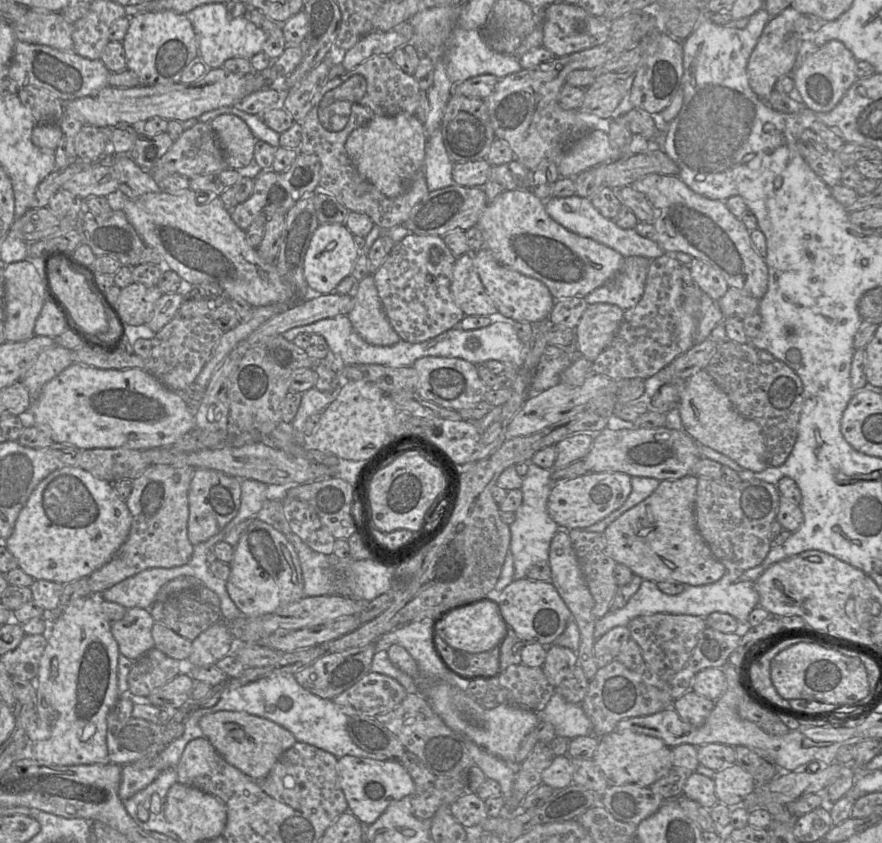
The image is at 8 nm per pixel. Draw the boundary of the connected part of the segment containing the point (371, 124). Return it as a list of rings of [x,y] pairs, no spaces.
[[[402,113],[395,116],[376,116],[355,129],[348,136],[345,149],[358,173],[380,193],[393,198],[402,194],[419,170],[423,170],[427,135],[424,125],[415,115]]]

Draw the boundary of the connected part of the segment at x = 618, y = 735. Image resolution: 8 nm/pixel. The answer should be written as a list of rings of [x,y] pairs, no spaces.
[[[628,730],[613,731],[599,737],[592,760],[600,767],[608,780],[608,787],[625,784],[649,787],[673,768],[671,748],[664,741]]]

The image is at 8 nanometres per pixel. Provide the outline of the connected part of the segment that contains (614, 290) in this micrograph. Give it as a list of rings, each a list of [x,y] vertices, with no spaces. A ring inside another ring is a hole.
[[[628,256],[617,274],[584,298],[590,304],[610,303],[624,311],[641,300],[648,269],[652,260],[643,256]]]

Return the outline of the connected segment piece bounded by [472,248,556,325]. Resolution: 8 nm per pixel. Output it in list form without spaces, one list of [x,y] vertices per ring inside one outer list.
[[[486,248],[474,252],[472,260],[483,286],[499,314],[517,322],[528,322],[534,325],[549,317],[556,300],[541,281],[502,265]]]

